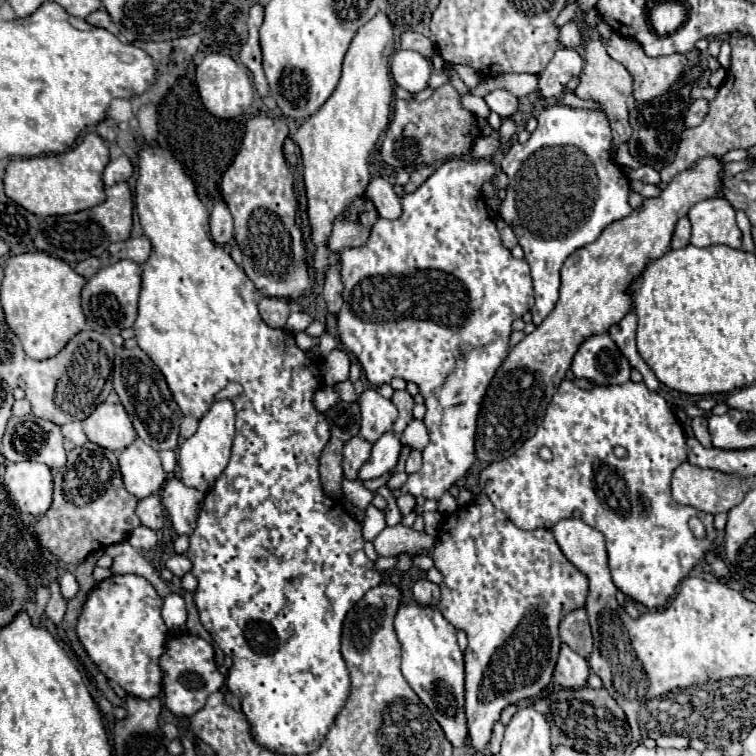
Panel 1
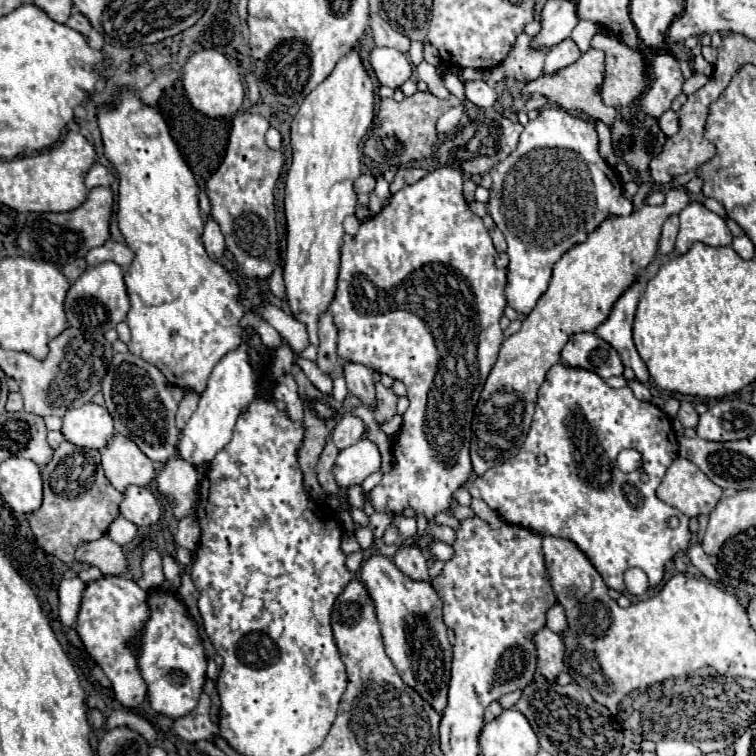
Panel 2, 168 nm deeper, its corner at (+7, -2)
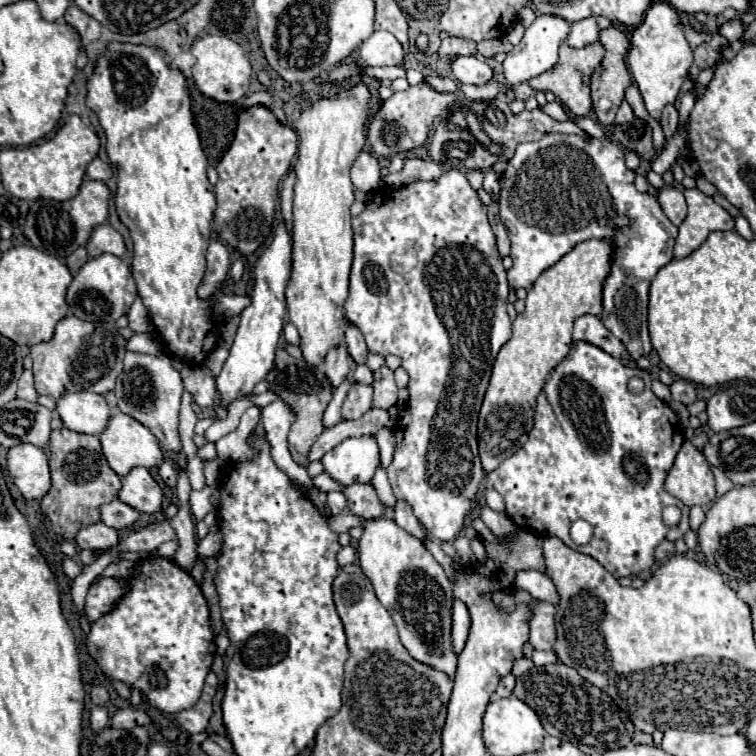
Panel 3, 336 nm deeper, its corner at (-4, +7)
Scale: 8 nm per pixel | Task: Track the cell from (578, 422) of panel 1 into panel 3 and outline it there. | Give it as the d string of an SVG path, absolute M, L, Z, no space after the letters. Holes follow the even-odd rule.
M573 342L569 354L555 366L539 394L529 440L497 470L487 474L487 484L505 498L507 516L519 530L527 528L541 536L557 536L569 548L595 558L615 578L639 576L655 564L653 550L667 538L669 530L679 532L679 538L689 530L689 508L663 486L671 464L685 442L683 432L669 422L671 418L667 412L673 410L651 392L649 372L625 366L589 342ZM631 378L641 378L645 382L641 394L629 392L627 382ZM669 504L679 504L681 522L677 528L669 528L661 518L663 508ZM577 518L583 518L593 526L593 540L587 546L577 546L569 536L571 522Z

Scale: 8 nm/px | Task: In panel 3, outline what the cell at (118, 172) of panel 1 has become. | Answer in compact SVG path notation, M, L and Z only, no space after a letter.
M95 158L95 160L91 160L91 164L87 166L85 176L87 176L87 178L91 178L91 180L107 182L107 180L111 178L111 166L109 166L109 164L105 164L101 158Z

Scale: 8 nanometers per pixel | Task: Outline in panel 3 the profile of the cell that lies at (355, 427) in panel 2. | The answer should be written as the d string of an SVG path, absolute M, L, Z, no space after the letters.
M351 382L351 388L349 388L347 398L343 402L343 418L345 420L355 420L355 418L363 416L371 406L373 406L371 386L361 384L361 382Z

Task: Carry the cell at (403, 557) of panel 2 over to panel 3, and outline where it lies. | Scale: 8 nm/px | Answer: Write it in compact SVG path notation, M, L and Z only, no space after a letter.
M397 500L395 502L395 522L401 528L405 528L407 532L411 532L415 538L419 538L421 542L425 542L425 528L415 518L409 502L405 502L405 500Z

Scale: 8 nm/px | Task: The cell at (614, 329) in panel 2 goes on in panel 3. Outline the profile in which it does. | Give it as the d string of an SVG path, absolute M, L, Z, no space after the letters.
M551 134L543 136L537 142L517 146L515 156L509 160L501 176L499 192L499 216L507 228L513 248L513 270L509 270L507 274L509 286L513 288L529 290L543 270L553 266L561 258L561 254L567 254L583 240L599 238L611 242L611 272L603 282L601 320L623 342L631 360L639 360L641 356L649 356L651 352L651 342L647 334L649 284L659 272L659 268L673 260L673 244L677 238L677 226L669 222L659 202L651 194L641 194L635 188L635 176L637 172L625 166L623 148L577 146L575 136Z

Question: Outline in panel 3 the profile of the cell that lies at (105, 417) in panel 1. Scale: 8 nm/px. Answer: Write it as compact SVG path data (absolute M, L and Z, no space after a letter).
M63 392L57 400L57 412L65 428L83 434L99 434L111 418L111 408L101 394Z

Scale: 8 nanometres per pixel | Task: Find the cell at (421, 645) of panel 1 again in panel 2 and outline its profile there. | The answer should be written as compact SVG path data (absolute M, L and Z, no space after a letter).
M376 555L364 561L360 569L360 579L364 581L370 597L376 605L378 623L384 637L386 655L392 659L402 681L412 687L434 711L442 713L448 701L450 685L450 663L452 645L446 637L446 625L442 623L442 601L424 581L408 581L392 559Z

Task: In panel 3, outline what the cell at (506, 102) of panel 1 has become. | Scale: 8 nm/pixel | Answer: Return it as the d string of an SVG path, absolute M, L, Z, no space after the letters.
M453 56L451 72L463 84L485 84L487 80L493 78L491 66L473 56Z

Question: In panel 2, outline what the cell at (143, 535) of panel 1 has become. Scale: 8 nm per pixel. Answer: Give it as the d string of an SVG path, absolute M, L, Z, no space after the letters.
M116 517L116 521L112 521L112 525L108 527L106 537L110 537L114 543L124 547L124 545L130 545L132 541L136 541L140 537L140 533L138 533L136 525L126 521L124 517Z

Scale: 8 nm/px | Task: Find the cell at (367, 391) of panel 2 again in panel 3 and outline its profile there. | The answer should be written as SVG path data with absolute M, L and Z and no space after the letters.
M349 324L347 330L345 330L345 348L347 348L347 352L351 354L351 358L353 358L357 364L365 364L369 352L367 352L363 334L359 332L359 328L357 328L355 324Z

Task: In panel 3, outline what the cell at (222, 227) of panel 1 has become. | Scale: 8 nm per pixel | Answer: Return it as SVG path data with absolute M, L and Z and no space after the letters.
M213 240L207 248L207 270L197 288L199 298L211 298L215 290L223 284L229 272L229 252L221 240Z

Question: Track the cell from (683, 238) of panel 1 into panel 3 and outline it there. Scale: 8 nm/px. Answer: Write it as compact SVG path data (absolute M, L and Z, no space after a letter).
M661 188L659 194L657 194L657 202L661 204L665 216L675 226L679 226L683 222L685 214L687 214L687 204L685 204L683 194L677 188Z

